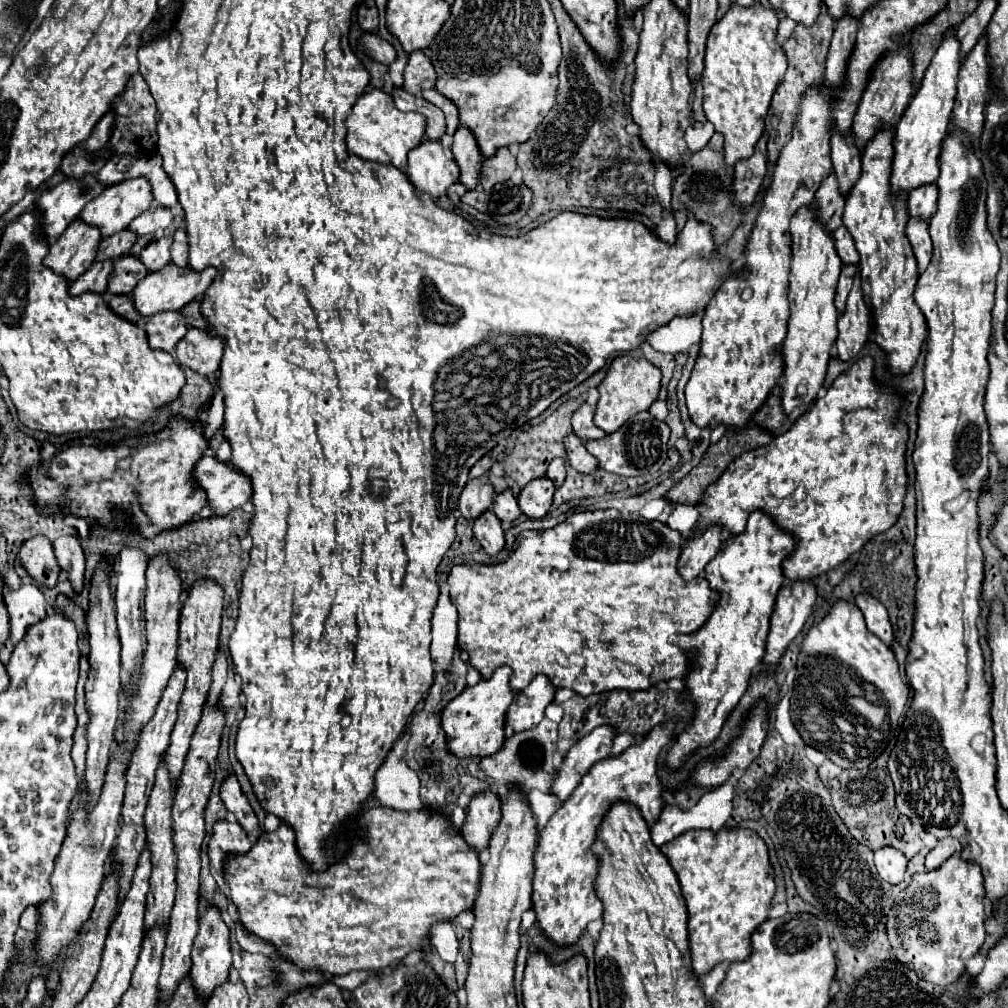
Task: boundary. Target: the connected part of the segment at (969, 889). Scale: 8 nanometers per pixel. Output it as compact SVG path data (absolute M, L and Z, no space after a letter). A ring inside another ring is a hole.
M949 836L937 840L937 846L925 860L925 868L929 872L915 874L911 884L897 894L889 912L887 936L889 940L897 938L899 944L903 944L899 950L901 962L905 962L907 968L913 968L913 972L923 980L943 988L957 982L957 978L965 972L965 962L979 952L985 940L985 886L981 868L965 862L959 852L961 844L957 838ZM931 934L935 934L935 940L929 940Z

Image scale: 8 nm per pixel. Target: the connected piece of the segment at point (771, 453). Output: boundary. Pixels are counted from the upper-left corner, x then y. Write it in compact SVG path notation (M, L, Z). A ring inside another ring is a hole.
M869 356L859 358L847 372L835 378L827 394L815 400L815 404L785 434L753 452L737 456L737 460L729 464L721 480L703 492L703 498L697 504L699 520L693 526L691 536L693 532L705 532L715 524L731 534L741 534L745 530L747 516L761 510L769 514L781 530L795 538L795 550L789 554L789 560L783 562L783 576L789 582L815 580L819 574L843 564L875 534L891 528L901 514L901 502L907 492L907 426L897 420L899 404L899 396L889 390L881 390L873 380L873 360Z

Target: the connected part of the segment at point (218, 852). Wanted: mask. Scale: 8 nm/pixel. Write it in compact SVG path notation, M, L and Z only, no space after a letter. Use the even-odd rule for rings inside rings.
M217 820L213 826L213 836L209 840L209 858L211 866L223 874L223 864L227 854L247 852L251 848L247 832L235 820Z

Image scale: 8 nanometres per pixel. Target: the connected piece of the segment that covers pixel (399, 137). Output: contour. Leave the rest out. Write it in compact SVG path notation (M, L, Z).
M383 90L363 94L353 104L353 112L349 112L345 124L347 124L345 142L349 154L355 154L363 160L391 164L395 168L403 168L407 164L407 152L415 148L425 136L425 118L415 112L397 110L391 96L387 96L387 92Z

